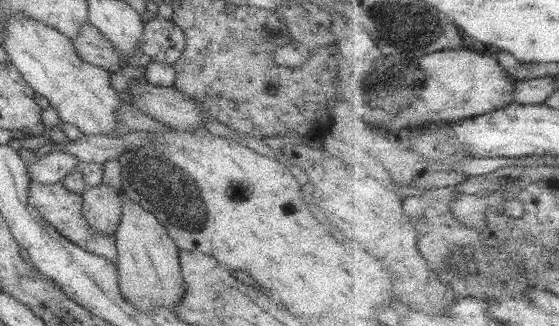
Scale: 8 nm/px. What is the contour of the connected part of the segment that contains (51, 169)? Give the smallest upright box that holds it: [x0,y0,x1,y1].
[26,148,81,184]

